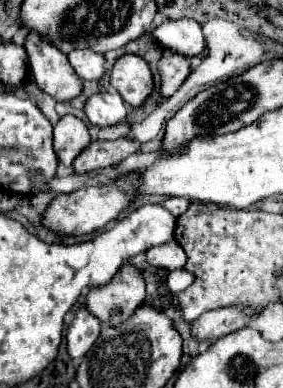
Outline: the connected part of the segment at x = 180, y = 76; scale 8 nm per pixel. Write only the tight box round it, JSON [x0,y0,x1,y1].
[159,50,191,98]

